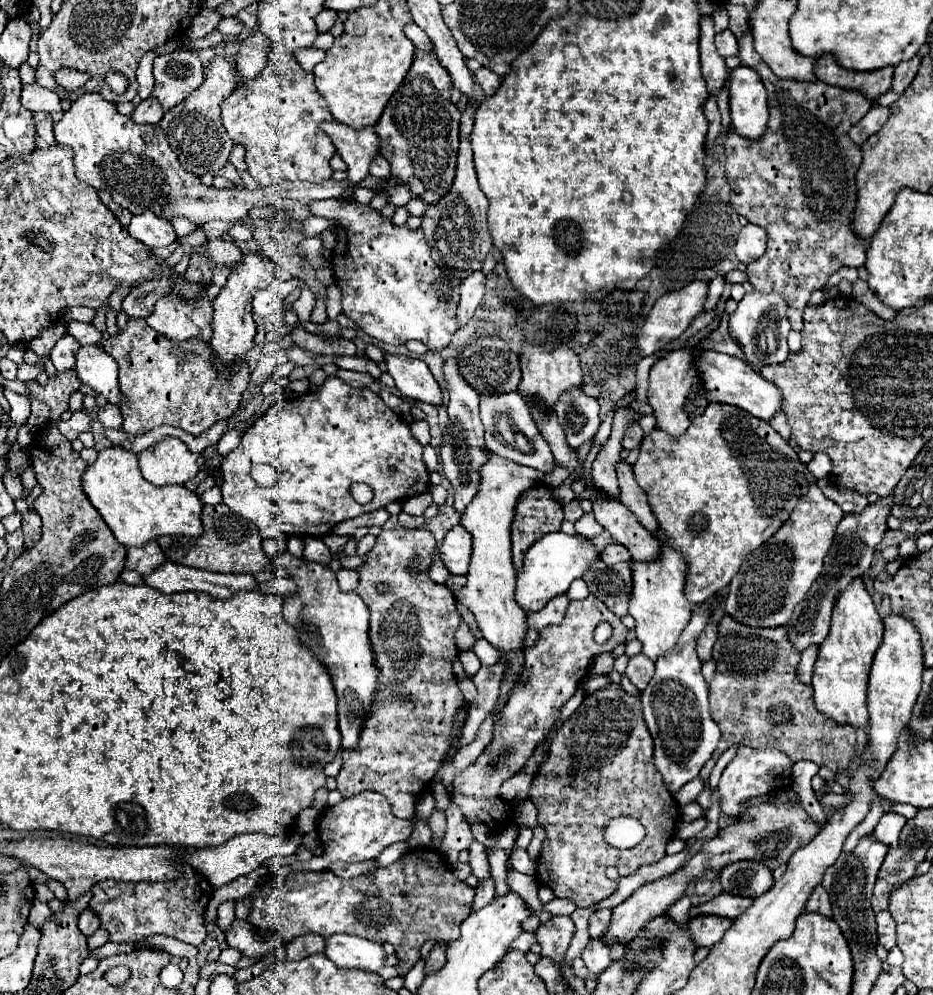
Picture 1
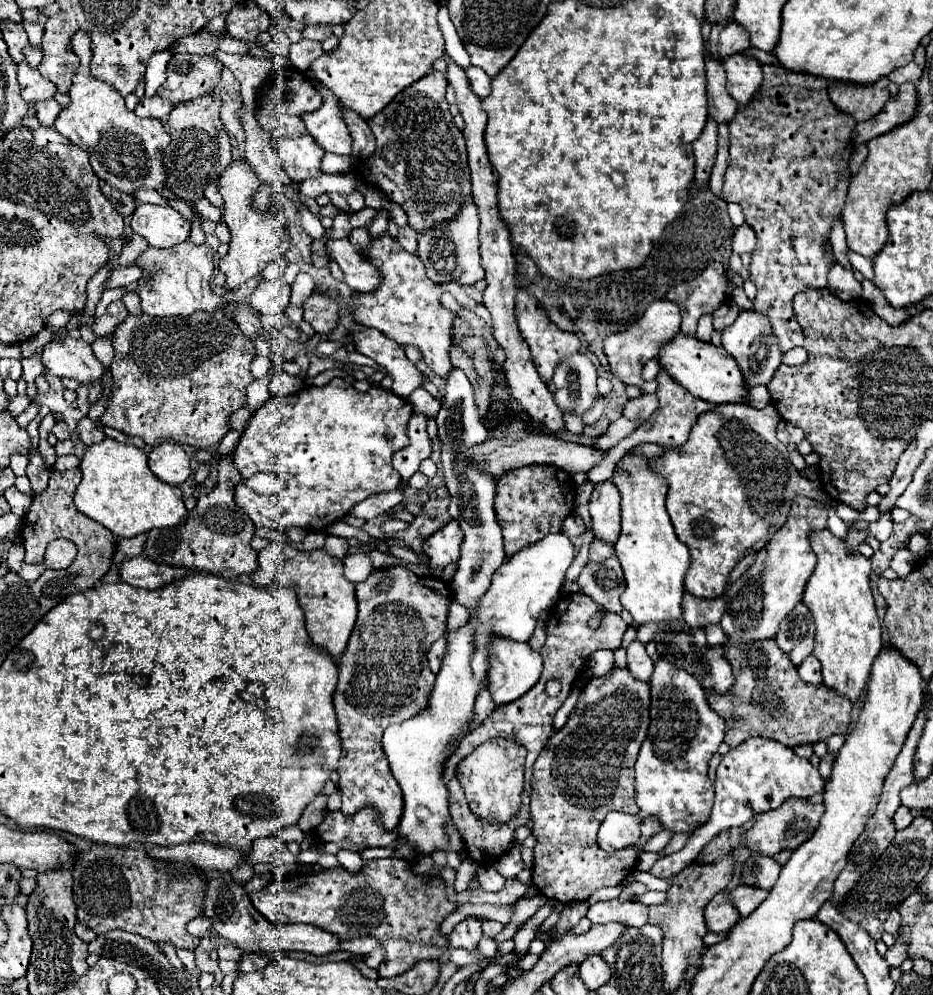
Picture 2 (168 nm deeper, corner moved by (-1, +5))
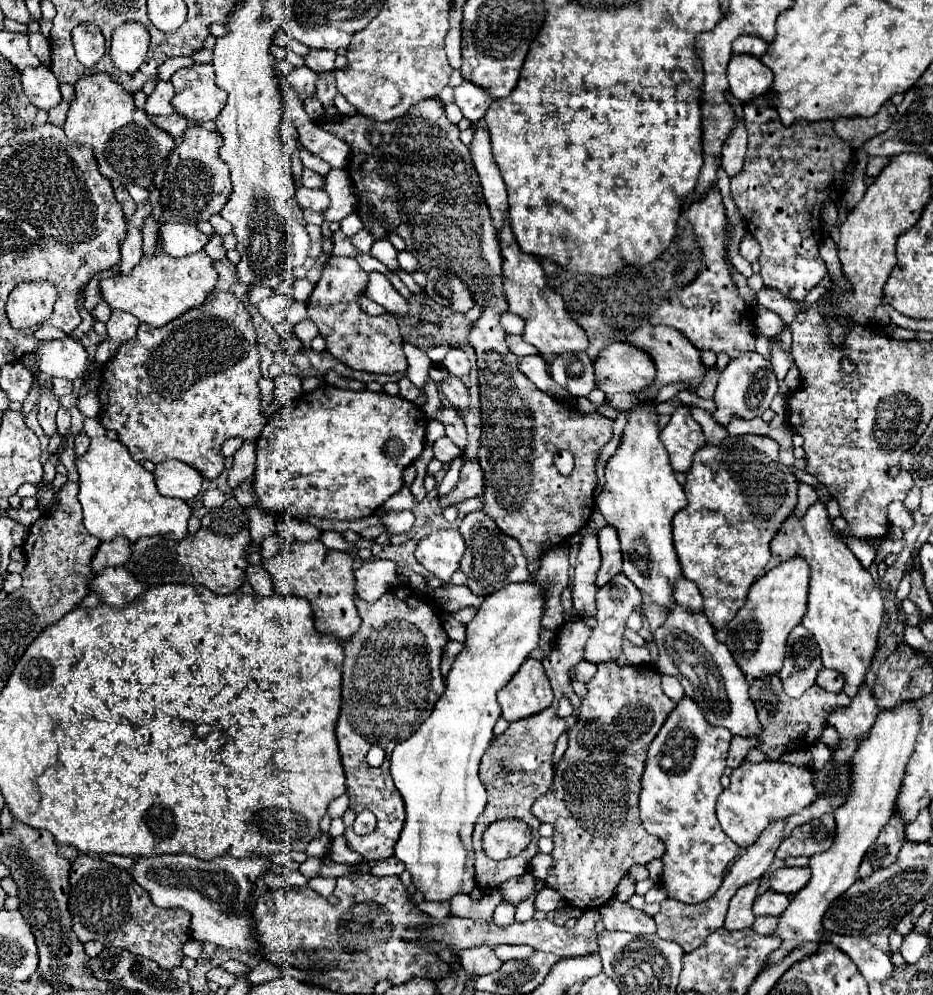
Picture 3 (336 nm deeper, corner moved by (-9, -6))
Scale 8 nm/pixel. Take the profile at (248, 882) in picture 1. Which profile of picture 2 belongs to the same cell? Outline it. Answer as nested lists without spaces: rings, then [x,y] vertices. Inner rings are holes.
[[[197,917],[197,919],[193,919],[193,921],[187,923],[187,931],[191,935],[195,935],[195,937],[203,937],[209,927],[211,927],[211,923],[209,921],[203,921],[203,917]]]

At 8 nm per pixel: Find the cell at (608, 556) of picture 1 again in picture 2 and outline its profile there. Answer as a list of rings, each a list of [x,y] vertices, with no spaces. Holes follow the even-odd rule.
[[[593,539],[591,545],[589,545],[589,561],[597,563],[597,561],[605,561],[607,557],[613,557],[615,555],[615,549],[599,539]]]

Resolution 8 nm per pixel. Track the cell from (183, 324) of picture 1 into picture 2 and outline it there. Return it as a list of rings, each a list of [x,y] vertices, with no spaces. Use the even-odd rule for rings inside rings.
[[[191,241],[179,243],[171,249],[155,249],[149,247],[143,255],[135,259],[137,267],[143,269],[143,281],[149,289],[135,289],[141,301],[141,311],[153,317],[177,317],[177,315],[191,315],[199,309],[211,311],[215,307],[221,307],[223,301],[219,295],[215,295],[209,287],[211,275],[213,275],[213,251],[203,245],[193,245]]]

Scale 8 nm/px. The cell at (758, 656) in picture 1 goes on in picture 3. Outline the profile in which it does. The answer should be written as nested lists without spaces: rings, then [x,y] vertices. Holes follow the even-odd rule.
[[[779,674],[763,676],[763,680],[751,680],[749,682],[749,696],[757,708],[761,732],[759,732],[759,740],[747,740],[741,736],[735,736],[731,740],[731,748],[729,748],[729,756],[727,756],[727,766],[731,766],[731,768],[741,766],[741,762],[745,760],[745,756],[749,754],[751,748],[761,750],[771,760],[777,760],[783,754],[793,752],[793,750],[809,750],[821,738],[821,732],[829,726],[829,722],[827,722],[829,714],[835,708],[849,706],[849,702],[851,702],[843,692],[831,694],[831,692],[825,692],[823,688],[819,688],[817,684],[811,686],[801,698],[789,698],[783,692],[783,684],[779,680]]]

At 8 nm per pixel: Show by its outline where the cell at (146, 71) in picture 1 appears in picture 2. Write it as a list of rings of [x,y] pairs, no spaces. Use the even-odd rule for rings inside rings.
[[[163,51],[163,53],[155,53],[155,57],[151,57],[149,65],[147,65],[147,73],[145,73],[145,97],[153,97],[157,93],[157,89],[165,83],[167,75],[167,63],[171,59],[171,53]]]

